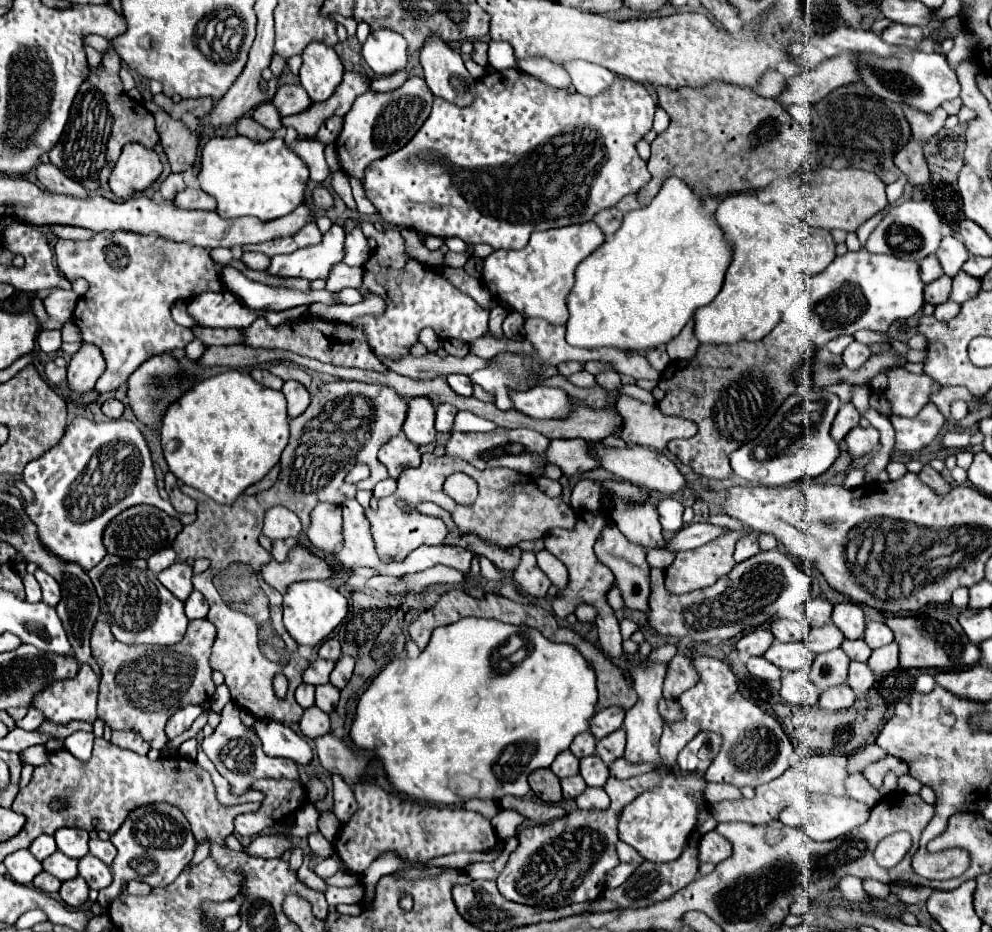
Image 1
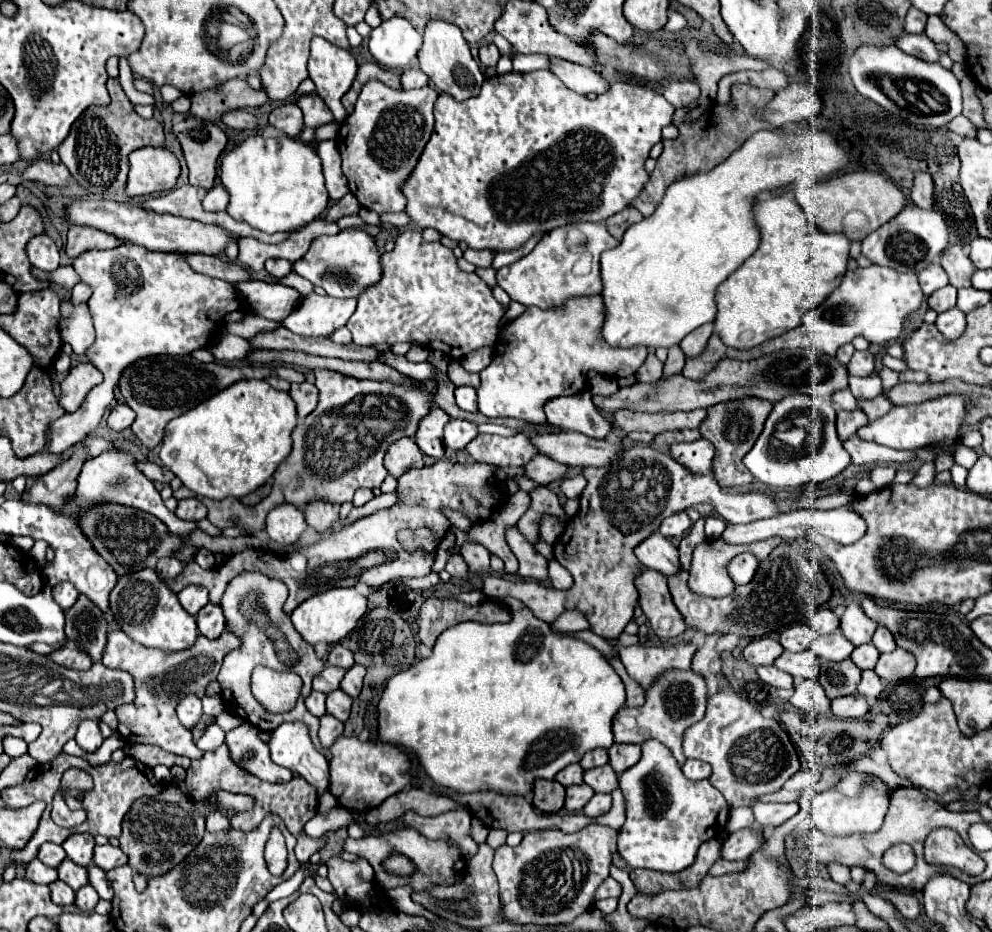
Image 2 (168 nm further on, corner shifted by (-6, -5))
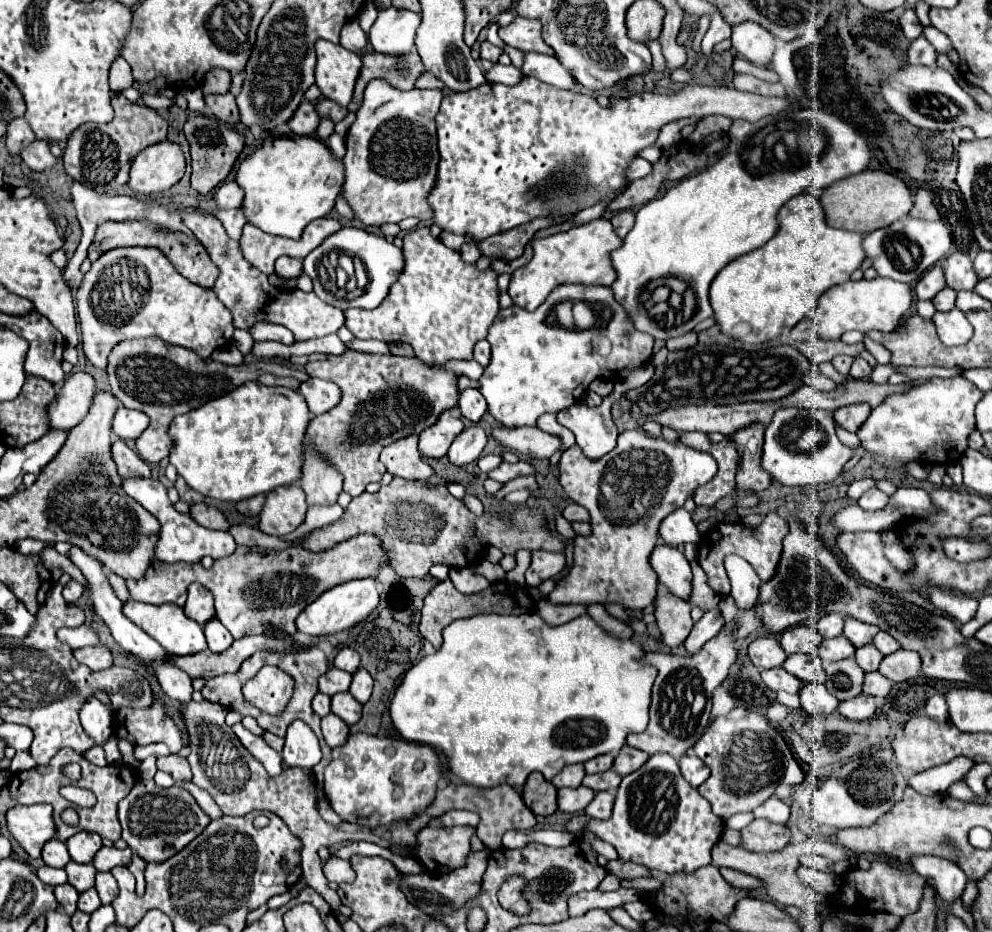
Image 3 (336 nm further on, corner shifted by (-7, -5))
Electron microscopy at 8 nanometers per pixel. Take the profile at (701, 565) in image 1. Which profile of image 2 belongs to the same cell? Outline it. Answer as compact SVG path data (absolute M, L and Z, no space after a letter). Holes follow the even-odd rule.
M707 539L703 541L701 545L695 547L693 551L693 561L691 561L691 567L689 567L689 589L697 595L705 595L705 597L725 597L730 595L734 589L735 584L727 573L727 565L729 561L739 555L739 553L755 553L759 559L765 559L777 545L781 543L781 539L765 539L765 541L757 541L757 543L751 543L751 545L727 545L723 543L721 539Z

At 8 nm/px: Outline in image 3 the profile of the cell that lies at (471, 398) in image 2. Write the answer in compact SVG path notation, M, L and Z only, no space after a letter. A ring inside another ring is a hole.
M464 389L460 393L458 409L460 409L462 417L470 419L472 423L478 423L482 419L482 415L486 413L486 399L482 397L482 393L478 389Z

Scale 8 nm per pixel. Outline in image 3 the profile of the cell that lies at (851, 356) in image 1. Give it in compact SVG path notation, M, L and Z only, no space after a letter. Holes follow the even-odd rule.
M856 357L852 363L852 369L850 369L850 377L852 379L868 379L870 373L872 373L872 367L868 365L868 361Z

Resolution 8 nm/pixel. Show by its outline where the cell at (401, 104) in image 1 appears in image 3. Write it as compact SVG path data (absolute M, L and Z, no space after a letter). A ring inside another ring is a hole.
M374 79L364 91L364 103L346 137L344 199L356 219L368 227L400 223L406 217L432 219L428 193L436 185L438 145L434 117L442 91L396 91L390 83Z

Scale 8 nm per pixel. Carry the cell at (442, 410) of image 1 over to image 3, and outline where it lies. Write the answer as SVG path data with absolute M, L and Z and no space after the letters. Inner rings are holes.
M474 425L474 427L468 427L466 431L462 431L454 439L446 457L452 465L464 467L464 465L468 465L480 457L484 445L486 445L486 433L482 427Z

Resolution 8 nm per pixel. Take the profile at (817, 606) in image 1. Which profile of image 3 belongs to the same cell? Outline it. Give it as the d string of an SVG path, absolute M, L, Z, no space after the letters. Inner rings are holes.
M832 613L832 615L820 617L816 623L816 629L824 639L830 639L830 637L842 635L842 625L844 625L844 617L838 613Z

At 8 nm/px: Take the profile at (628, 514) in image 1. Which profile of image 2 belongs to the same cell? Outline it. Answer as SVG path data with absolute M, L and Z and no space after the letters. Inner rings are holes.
M659 531L649 535L645 541L641 541L635 547L635 557L645 567L651 567L663 575L671 575L679 571L677 547L667 537L663 537Z

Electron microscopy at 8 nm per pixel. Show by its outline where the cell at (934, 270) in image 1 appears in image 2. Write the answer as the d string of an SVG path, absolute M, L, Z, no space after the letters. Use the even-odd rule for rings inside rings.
M931 265L919 273L919 283L921 283L925 297L929 297L933 291L945 287L949 283L949 279L947 279L947 273L943 271L941 265Z

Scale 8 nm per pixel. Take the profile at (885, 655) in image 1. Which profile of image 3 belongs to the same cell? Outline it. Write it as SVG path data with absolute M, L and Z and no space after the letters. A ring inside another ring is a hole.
M898 649L896 653L884 657L884 661L880 663L878 671L886 679L890 679L894 683L902 683L902 681L914 679L914 677L920 675L920 655L916 655L914 651Z

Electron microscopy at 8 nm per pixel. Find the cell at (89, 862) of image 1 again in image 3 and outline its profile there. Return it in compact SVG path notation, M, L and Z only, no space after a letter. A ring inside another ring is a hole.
M98 873L96 875L96 891L102 899L102 903L112 903L118 895L118 883L116 879L112 877L112 873Z

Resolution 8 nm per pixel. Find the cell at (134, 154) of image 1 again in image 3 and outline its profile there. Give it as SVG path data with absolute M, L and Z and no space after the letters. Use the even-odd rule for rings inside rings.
M160 141L146 147L132 163L130 189L150 195L176 185L184 175L184 153L178 143Z

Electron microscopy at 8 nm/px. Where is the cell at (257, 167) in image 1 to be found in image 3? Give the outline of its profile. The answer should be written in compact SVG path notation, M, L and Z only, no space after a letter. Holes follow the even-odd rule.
M300 135L268 137L240 163L236 181L226 181L216 189L216 201L220 209L238 209L244 201L242 209L252 225L270 235L300 239L310 221L326 217L334 209L342 185L342 159L336 159L324 141Z

